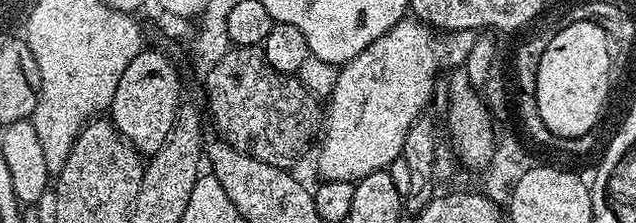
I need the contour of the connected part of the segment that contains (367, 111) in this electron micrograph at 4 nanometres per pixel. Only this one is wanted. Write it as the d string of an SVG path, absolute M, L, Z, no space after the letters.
M415 19L400 21L386 35L374 39L362 55L339 66L338 83L334 83L332 96L327 98L326 112L322 117L322 136L319 138L320 154L316 157L316 169L326 181L361 181L379 169L387 169L401 157L406 143L406 131L425 112L436 89L436 76L440 69L455 70L467 62L478 33L474 29L461 29L458 33L437 31L431 25Z

